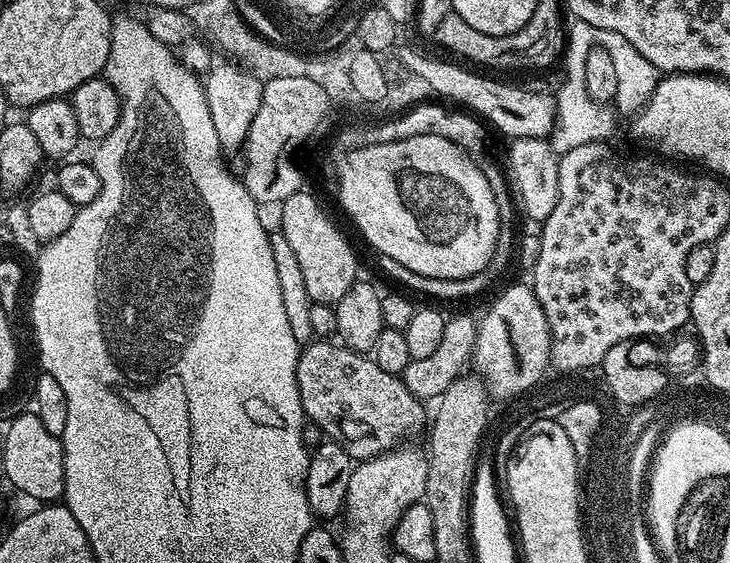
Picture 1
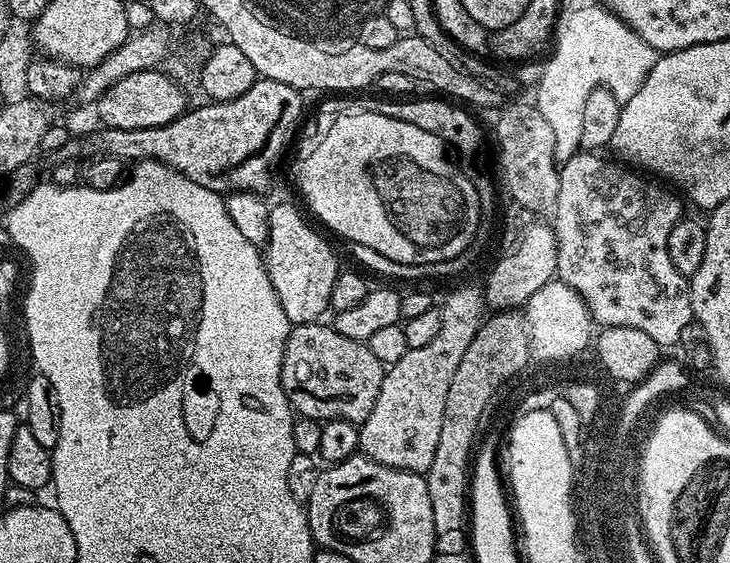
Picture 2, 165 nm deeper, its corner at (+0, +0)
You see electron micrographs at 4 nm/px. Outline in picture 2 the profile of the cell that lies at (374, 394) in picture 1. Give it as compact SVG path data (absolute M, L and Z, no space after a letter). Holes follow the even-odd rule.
M317 322L298 324L289 331L282 354L280 381L293 413L321 422L345 420L359 426L370 414L370 410L374 410L374 402L378 402L378 390L384 381L385 371L385 365L368 349L365 341L345 338L332 328L331 323Z

